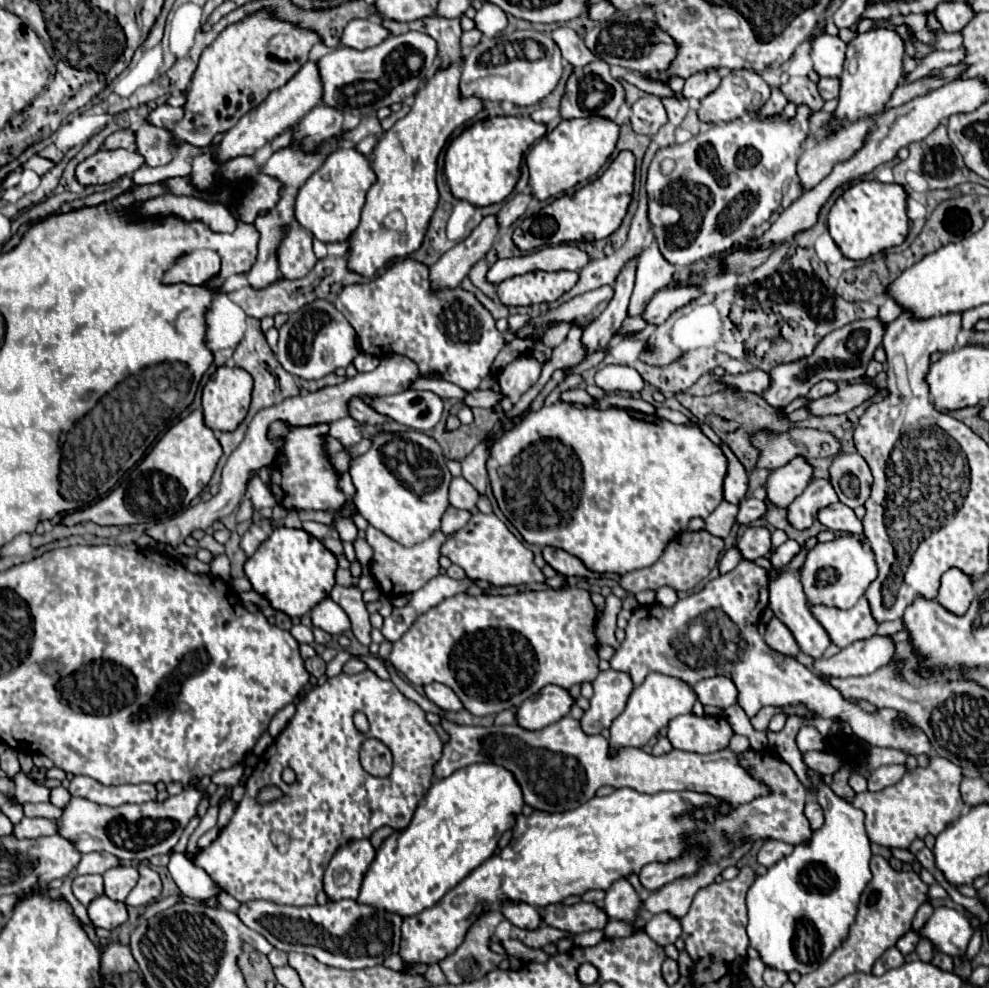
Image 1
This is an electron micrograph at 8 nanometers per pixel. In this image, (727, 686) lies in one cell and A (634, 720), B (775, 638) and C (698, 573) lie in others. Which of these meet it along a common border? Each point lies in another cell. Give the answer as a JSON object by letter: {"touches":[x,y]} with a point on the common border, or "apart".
{"A":{"touches":[693,692]},"B":"apart","C":"apart"}

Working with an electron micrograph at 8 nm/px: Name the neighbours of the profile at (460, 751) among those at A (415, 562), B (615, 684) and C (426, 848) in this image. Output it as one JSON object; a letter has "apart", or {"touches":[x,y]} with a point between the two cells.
{"A":"apart","B":{"touches":[586,731]},"C":{"touches":[493,763]}}

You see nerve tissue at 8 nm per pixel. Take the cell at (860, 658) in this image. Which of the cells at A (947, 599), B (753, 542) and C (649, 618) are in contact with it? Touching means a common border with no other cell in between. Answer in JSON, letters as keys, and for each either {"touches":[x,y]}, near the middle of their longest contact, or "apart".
{"A":"apart","B":"apart","C":{"touches":[819,674]}}

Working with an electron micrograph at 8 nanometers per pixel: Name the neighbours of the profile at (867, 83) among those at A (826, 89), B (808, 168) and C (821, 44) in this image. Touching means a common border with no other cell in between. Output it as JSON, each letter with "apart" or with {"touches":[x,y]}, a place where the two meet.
{"A":{"touches":[839,88]},"B":{"touches":[849,123]},"C":{"touches":[844,61]}}

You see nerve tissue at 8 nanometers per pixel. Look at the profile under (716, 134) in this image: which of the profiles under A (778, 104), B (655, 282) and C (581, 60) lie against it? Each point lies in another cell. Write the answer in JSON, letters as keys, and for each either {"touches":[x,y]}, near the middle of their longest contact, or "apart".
{"A":{"touches":[767,116]},"B":{"touches":[665,257]},"C":"apart"}

